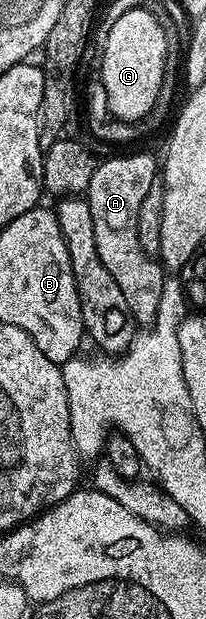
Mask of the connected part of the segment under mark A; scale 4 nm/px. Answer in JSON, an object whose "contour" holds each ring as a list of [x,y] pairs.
{"contour":[[[136,152],[133,156],[112,156],[109,160],[101,159],[97,163],[86,191],[90,215],[94,218],[94,242],[98,246],[98,258],[102,258],[102,266],[106,266],[114,282],[118,282],[122,295],[126,298],[126,306],[130,306],[130,314],[140,326],[151,326],[155,323],[166,279],[166,269],[163,263],[159,259],[146,255],[138,242],[138,212],[142,210],[142,202],[146,199],[146,193],[150,191],[150,182],[156,179],[158,179],[157,157],[155,160],[154,157],[147,156],[144,152]]]}

